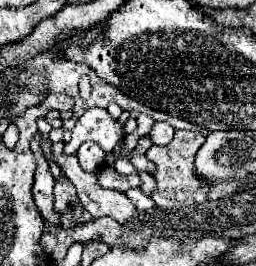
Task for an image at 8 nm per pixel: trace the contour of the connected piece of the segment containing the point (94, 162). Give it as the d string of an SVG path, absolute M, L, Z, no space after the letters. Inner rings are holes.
M82 143L78 149L78 159L84 171L94 171L100 167L100 163L104 161L104 151L100 149L100 145L90 143Z

